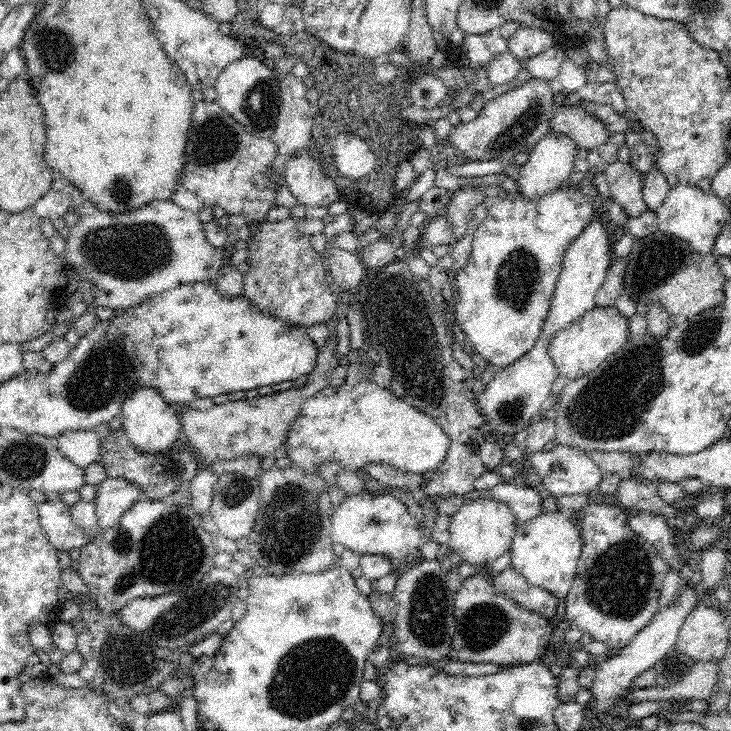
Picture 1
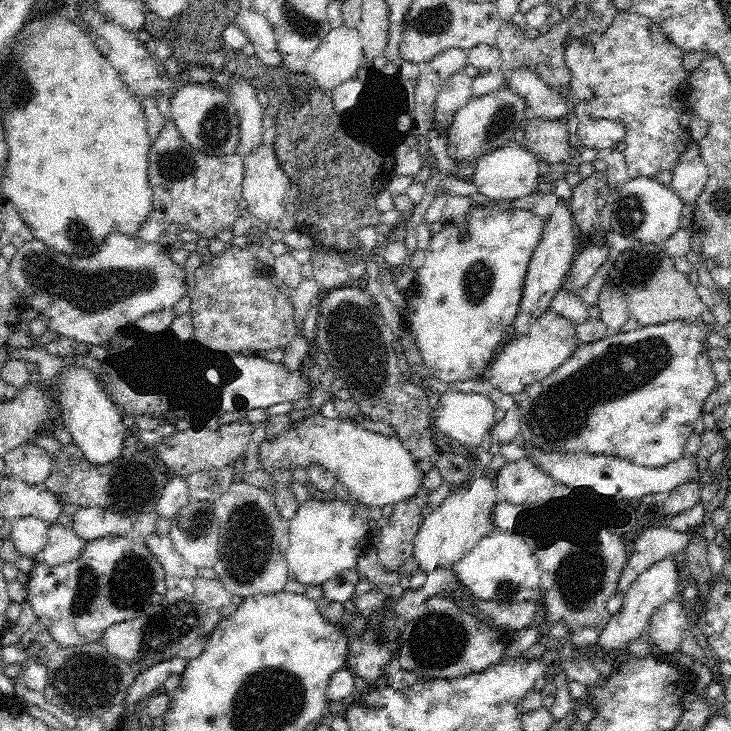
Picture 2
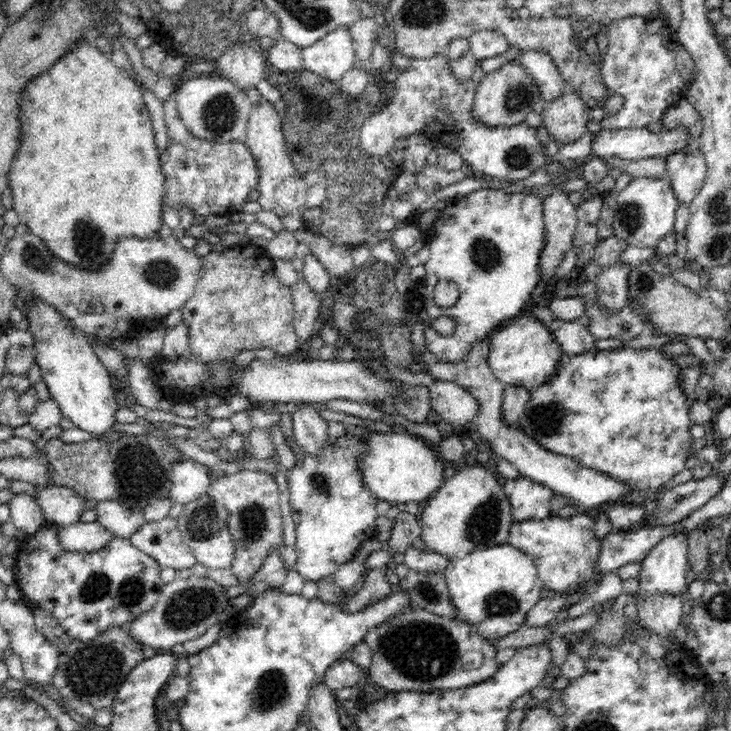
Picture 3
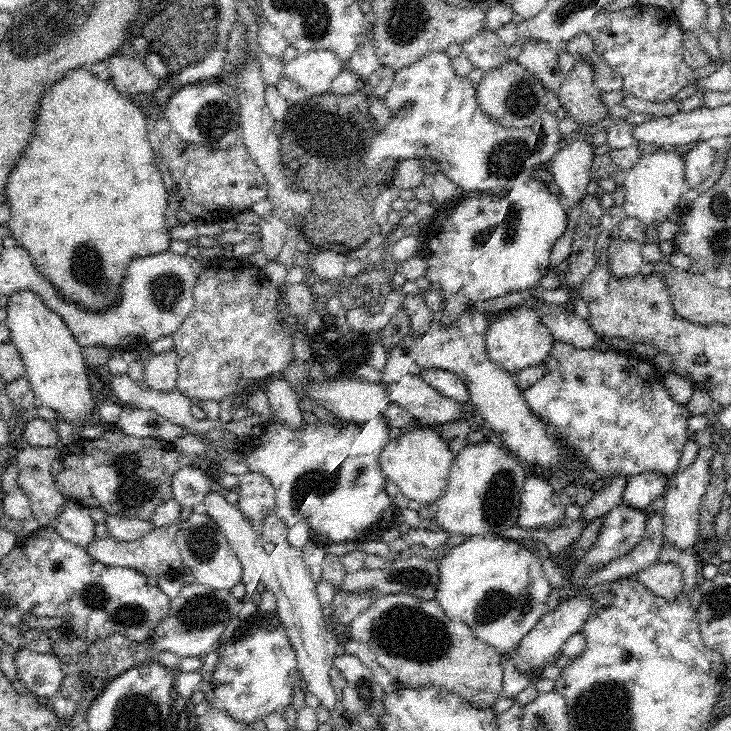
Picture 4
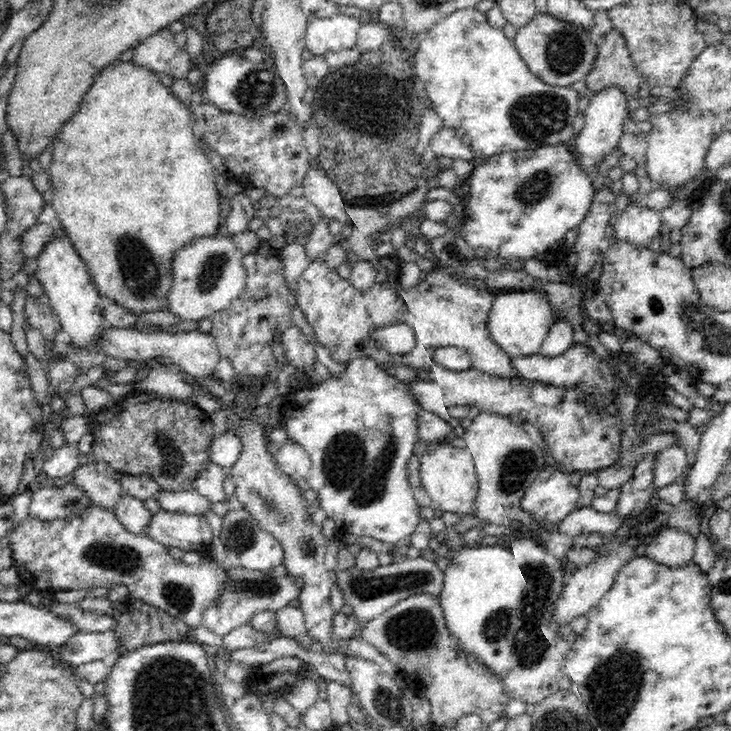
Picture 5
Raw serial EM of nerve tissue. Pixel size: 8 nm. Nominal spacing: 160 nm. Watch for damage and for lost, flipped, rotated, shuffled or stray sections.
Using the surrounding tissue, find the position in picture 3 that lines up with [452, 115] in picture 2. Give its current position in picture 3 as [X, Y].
[455, 107]

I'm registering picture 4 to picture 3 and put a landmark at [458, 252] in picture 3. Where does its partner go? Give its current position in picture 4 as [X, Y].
[452, 263]

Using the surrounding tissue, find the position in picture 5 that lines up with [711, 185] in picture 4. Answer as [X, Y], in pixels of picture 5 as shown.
[728, 172]

